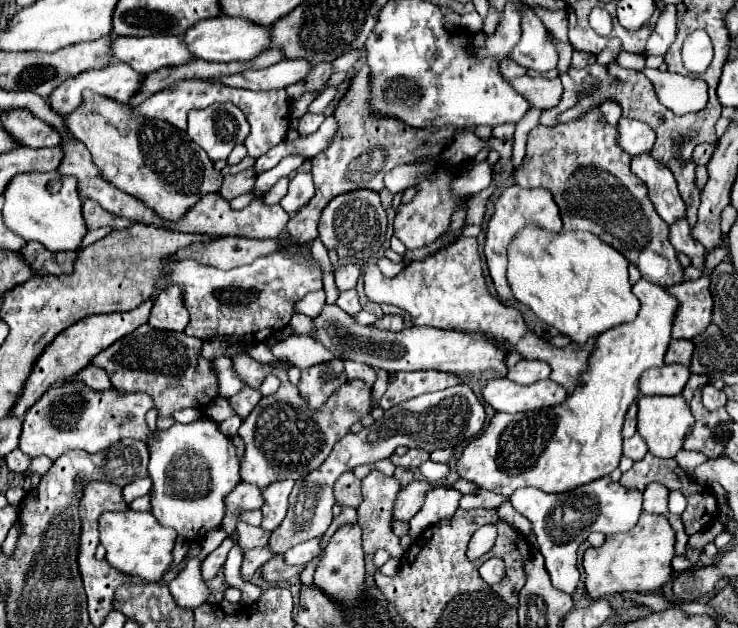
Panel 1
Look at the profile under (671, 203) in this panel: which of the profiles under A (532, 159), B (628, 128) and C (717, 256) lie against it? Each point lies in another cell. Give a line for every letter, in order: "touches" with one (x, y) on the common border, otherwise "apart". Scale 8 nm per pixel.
A: touches (647, 193)
B: touches (640, 153)
C: apart

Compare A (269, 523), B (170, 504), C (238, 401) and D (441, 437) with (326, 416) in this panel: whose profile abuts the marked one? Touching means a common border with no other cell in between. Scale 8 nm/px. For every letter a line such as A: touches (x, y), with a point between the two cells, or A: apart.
A: touches (278, 481)
B: touches (239, 471)
C: touches (254, 407)
D: touches (324, 461)

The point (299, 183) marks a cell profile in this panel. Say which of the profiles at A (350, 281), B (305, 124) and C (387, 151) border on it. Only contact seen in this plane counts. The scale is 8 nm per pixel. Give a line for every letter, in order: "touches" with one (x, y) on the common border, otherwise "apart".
A: apart
B: apart
C: touches (311, 198)

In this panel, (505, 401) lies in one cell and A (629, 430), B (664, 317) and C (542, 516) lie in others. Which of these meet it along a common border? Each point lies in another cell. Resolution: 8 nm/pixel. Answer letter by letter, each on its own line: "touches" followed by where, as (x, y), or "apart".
A: apart
B: touches (534, 410)
C: apart

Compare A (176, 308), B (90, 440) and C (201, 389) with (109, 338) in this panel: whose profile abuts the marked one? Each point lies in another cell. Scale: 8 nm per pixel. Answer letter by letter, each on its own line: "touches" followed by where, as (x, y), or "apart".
A: touches (151, 310)
B: touches (40, 397)
C: touches (118, 339)

